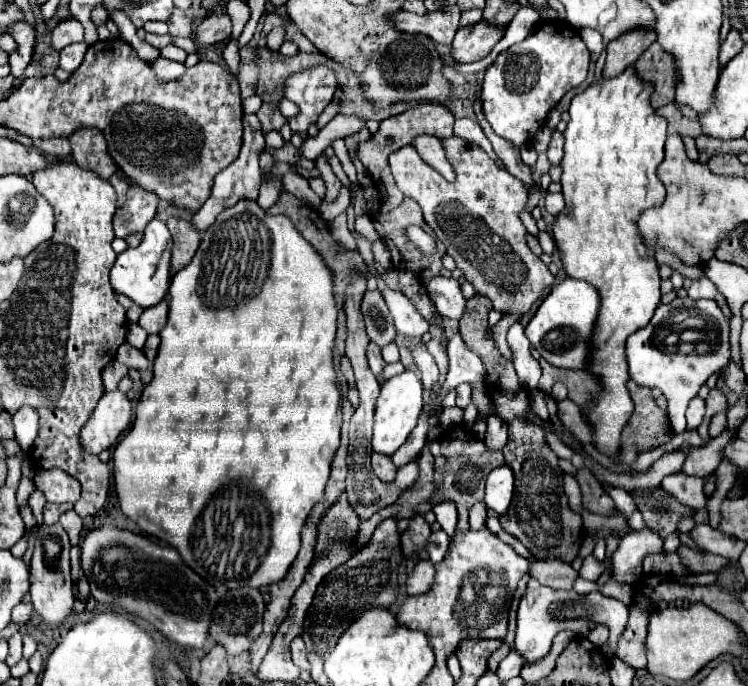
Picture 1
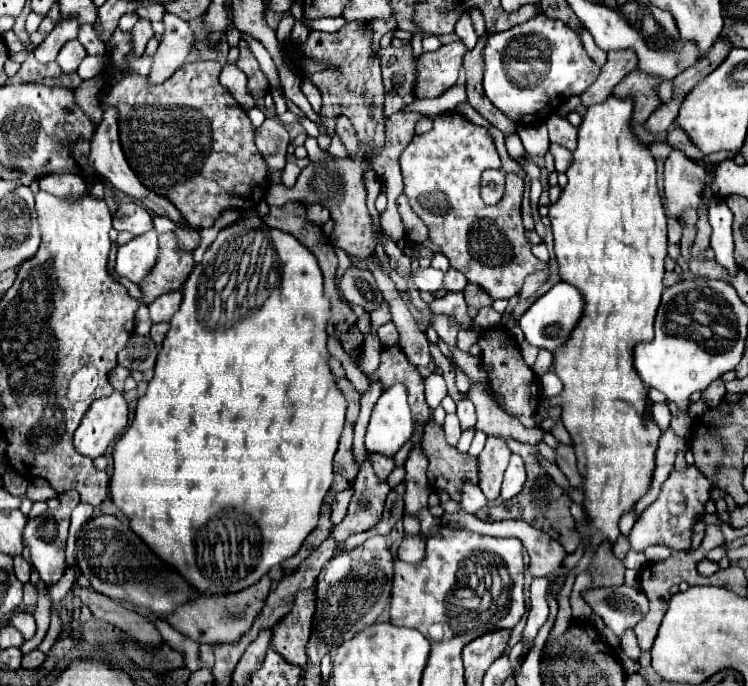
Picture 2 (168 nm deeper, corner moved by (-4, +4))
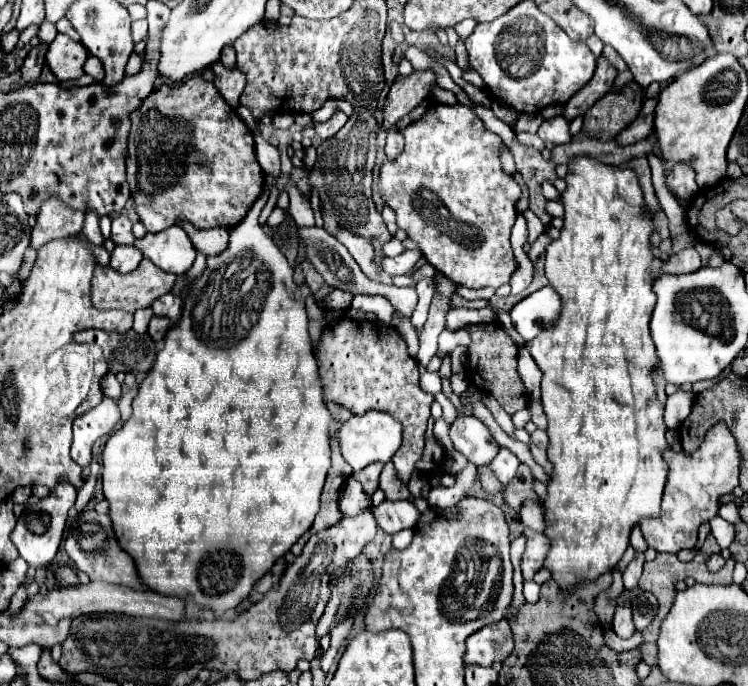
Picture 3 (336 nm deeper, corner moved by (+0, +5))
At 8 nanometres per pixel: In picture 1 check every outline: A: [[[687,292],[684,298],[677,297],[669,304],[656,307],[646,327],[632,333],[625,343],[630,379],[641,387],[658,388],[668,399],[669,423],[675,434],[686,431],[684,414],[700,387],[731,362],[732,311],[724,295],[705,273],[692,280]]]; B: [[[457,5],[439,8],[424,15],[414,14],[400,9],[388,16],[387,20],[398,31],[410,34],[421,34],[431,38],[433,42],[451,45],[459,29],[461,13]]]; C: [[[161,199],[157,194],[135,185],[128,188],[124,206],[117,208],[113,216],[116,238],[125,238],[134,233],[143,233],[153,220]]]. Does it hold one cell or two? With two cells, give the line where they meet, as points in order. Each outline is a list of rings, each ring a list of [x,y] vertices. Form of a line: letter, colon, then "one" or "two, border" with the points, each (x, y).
A: two, border (688, 296), (694, 299), (700, 297), (711, 298), (730, 319)
B: one
C: one

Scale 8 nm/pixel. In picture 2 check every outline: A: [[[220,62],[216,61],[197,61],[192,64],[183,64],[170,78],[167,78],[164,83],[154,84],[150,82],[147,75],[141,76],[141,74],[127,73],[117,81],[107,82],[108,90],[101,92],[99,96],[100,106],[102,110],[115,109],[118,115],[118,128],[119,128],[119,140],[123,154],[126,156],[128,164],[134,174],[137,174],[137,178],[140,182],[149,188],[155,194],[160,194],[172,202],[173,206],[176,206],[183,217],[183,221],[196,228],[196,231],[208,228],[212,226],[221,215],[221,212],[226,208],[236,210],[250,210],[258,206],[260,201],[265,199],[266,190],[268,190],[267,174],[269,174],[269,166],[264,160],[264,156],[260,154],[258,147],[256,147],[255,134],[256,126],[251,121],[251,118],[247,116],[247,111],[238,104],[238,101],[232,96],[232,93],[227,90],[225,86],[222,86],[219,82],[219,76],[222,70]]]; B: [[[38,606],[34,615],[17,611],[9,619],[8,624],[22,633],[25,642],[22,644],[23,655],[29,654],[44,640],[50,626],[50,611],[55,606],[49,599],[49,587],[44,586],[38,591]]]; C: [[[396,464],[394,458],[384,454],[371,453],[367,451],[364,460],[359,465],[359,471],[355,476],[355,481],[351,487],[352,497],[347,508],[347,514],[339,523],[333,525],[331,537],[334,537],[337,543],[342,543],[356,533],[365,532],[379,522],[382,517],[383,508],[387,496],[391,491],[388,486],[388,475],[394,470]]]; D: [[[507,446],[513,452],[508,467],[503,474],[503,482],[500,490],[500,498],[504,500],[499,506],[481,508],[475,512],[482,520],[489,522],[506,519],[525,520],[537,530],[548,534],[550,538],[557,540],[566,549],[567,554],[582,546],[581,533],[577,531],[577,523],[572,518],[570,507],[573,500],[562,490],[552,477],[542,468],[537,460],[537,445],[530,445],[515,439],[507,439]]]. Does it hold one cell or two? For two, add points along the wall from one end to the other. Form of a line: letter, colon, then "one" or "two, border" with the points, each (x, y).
A: one
B: two, border (33, 615), (36, 625), (35, 633), (25, 641)
C: two, border (371, 453), (369, 458), (375, 473), (386, 480)
D: two, border (513, 453), (515, 452), (523, 462), (526, 475), (525, 481), (517, 494), (503, 502)

